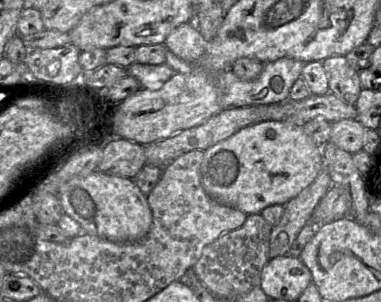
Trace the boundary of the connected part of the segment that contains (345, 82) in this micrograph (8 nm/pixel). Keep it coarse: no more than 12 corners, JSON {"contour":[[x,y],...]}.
{"contour":[[345,56],[322,61],[329,93],[355,105],[359,73]]}

